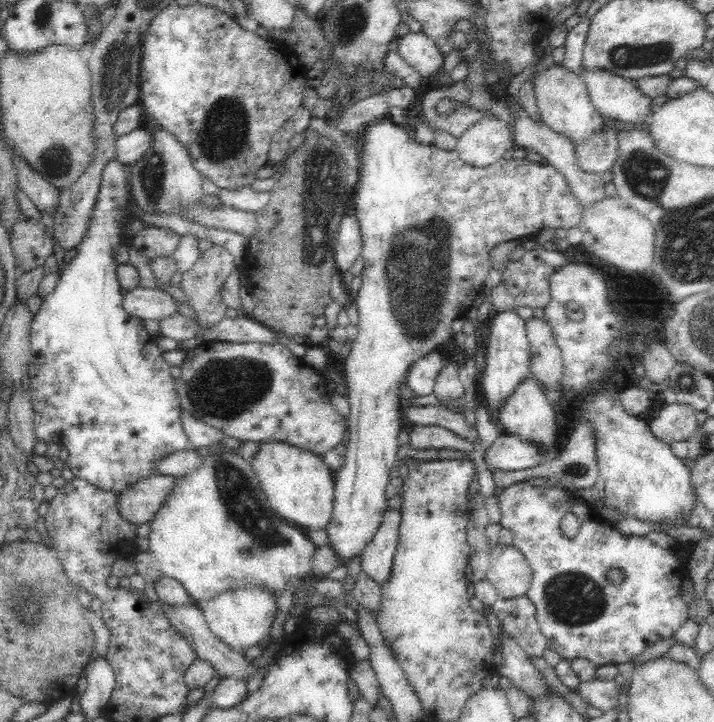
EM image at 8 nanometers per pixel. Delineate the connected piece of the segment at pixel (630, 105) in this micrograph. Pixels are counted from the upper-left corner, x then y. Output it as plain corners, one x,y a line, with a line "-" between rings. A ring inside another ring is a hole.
581,66
577,72
586,84
592,105
601,115
612,119
617,118
618,122
626,124
642,124
645,121
650,125
654,112
651,110
651,99
638,91
634,80
618,76
604,69
584,69

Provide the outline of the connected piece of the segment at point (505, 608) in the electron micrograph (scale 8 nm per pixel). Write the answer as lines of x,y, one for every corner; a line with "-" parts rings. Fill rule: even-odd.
527,595
507,599
499,597
492,608
503,630
516,639
528,658
543,656
547,642
536,621
536,607

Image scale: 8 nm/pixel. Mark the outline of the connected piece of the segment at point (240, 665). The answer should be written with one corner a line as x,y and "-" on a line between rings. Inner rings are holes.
162,601
159,603
172,626
192,645
192,648
197,652
197,656
202,660
210,661
214,671
219,672
222,677
232,676
247,680
256,672
257,668
246,659
243,652
230,649
226,643
212,633
203,615
203,609
200,609
201,604
193,601
186,605
170,605
162,603

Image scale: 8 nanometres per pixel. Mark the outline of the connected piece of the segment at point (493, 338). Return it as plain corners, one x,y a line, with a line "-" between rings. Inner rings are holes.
514,309
496,313
488,322
485,335
488,337
485,348
487,352
486,366
478,376
480,376
480,388
484,392
484,400
486,400
488,410
492,415
491,420
500,428
500,415
498,414
500,414
502,404
516,390
518,384
522,384
528,376
532,376
532,373
529,372
531,350
527,339
525,320

